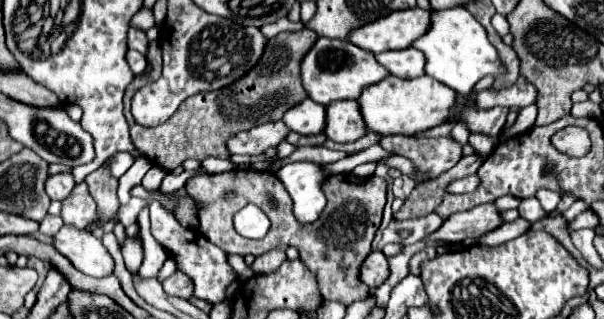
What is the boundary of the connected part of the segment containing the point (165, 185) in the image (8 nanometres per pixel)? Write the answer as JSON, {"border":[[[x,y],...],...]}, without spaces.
{"border":[[[202,166],[198,170],[190,170],[190,172],[182,172],[180,176],[174,176],[174,174],[168,174],[162,182],[162,192],[174,192],[174,190],[180,190],[182,186],[186,186],[186,182],[192,178],[192,176],[200,176],[200,174],[208,174],[208,170],[204,170]]]}

